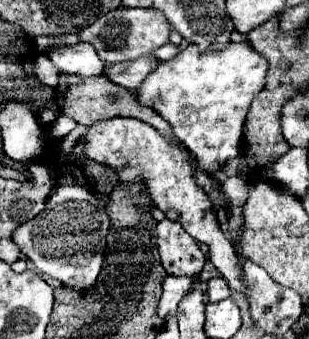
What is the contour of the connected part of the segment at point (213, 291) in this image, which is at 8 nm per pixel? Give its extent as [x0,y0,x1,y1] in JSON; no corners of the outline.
[207,277,231,301]

